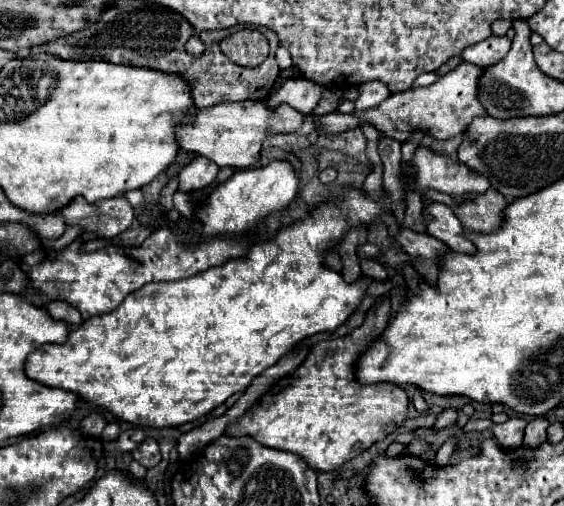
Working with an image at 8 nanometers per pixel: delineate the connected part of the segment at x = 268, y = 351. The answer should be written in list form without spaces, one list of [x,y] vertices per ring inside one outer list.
[[[347,189],[347,199],[345,199],[345,205],[339,205],[339,207],[319,207],[315,209],[305,221],[293,225],[293,227],[287,227],[283,229],[275,239],[271,241],[263,241],[263,243],[257,243],[249,249],[247,257],[245,259],[233,259],[233,261],[227,261],[225,265],[221,267],[211,267],[203,273],[197,273],[193,277],[187,277],[187,279],[179,279],[179,281],[171,281],[171,283],[149,283],[147,287],[141,287],[133,293],[129,293],[125,297],[125,301],[115,307],[113,311],[109,313],[103,313],[103,315],[95,315],[87,321],[83,321],[75,331],[71,329],[69,331],[69,337],[65,343],[61,345],[43,345],[39,349],[35,349],[33,353],[29,353],[27,361],[25,361],[25,375],[41,385],[47,385],[47,387],[59,387],[59,389],[65,389],[65,391],[71,391],[75,393],[81,401],[89,403],[91,407],[101,407],[105,411],[109,411],[113,417],[121,419],[121,421],[127,421],[131,425],[143,425],[143,427],[179,427],[183,423],[189,423],[189,421],[195,421],[203,415],[207,415],[211,409],[219,407],[221,403],[225,403],[233,393],[239,393],[243,389],[249,387],[249,383],[261,375],[267,367],[275,365],[285,353],[289,353],[297,341],[305,339],[305,337],[311,337],[315,333],[323,333],[323,331],[335,331],[339,325],[343,325],[349,315],[361,305],[363,297],[365,297],[365,291],[367,291],[367,285],[371,283],[369,277],[363,277],[359,279],[357,283],[345,283],[343,277],[331,269],[327,269],[323,263],[321,263],[321,255],[323,251],[327,251],[329,247],[335,247],[349,229],[353,229],[355,225],[369,225],[379,213],[381,209],[389,209],[391,207],[391,201],[389,197],[385,195],[381,203],[375,203],[373,199],[365,197],[365,193],[357,191],[357,189]]]

